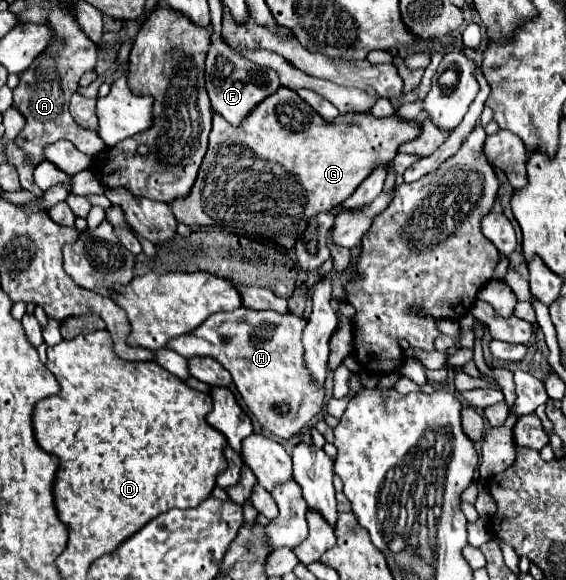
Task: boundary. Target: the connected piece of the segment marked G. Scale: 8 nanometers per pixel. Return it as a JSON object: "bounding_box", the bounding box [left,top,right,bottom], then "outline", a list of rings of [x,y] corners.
{"bounding_box":[170,88,420,250],"outline":[[[280,88],[274,96],[268,96],[258,108],[254,108],[254,112],[242,122],[242,128],[230,128],[222,116],[214,114],[210,144],[200,174],[190,194],[186,198],[176,198],[170,208],[178,222],[198,226],[222,224],[222,228],[242,232],[242,236],[250,236],[250,240],[290,250],[306,230],[310,216],[328,212],[346,200],[366,176],[376,168],[386,166],[396,156],[398,146],[414,140],[418,132],[420,122],[406,122],[396,114],[384,118],[374,118],[372,114],[340,114],[336,120],[326,122],[294,90]]]}

